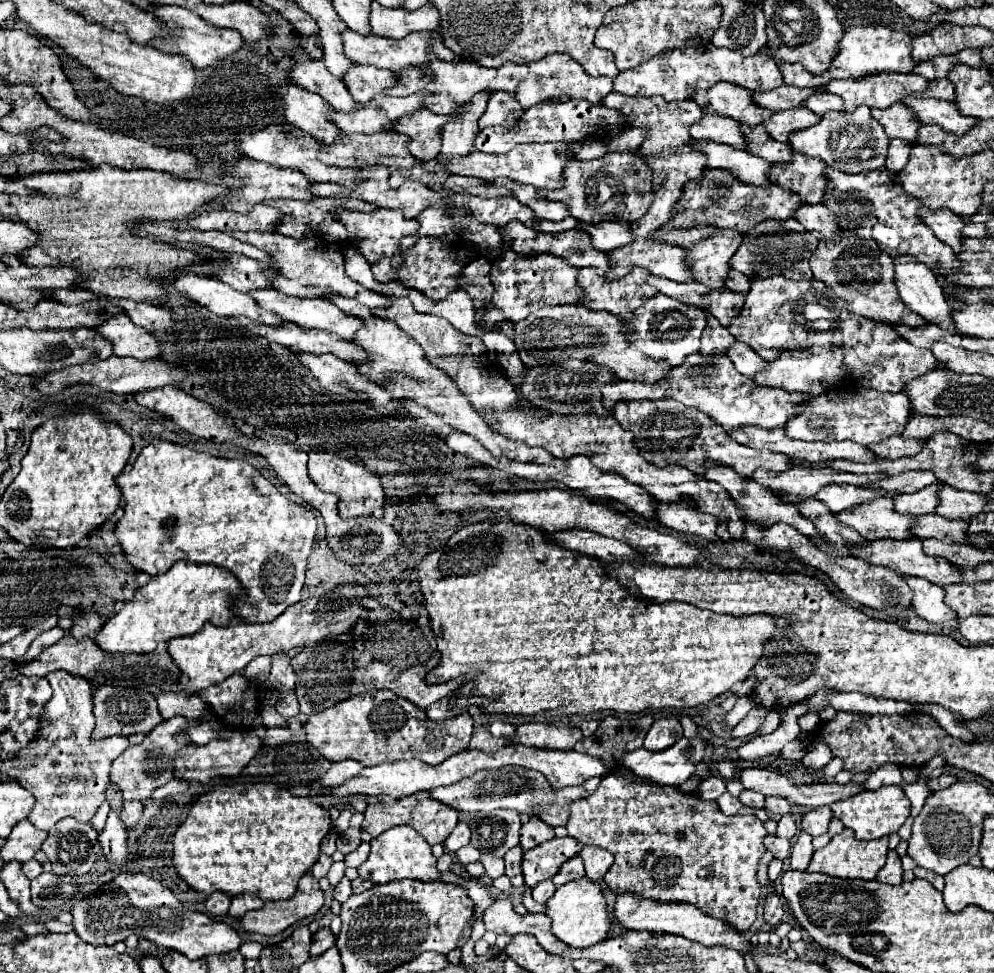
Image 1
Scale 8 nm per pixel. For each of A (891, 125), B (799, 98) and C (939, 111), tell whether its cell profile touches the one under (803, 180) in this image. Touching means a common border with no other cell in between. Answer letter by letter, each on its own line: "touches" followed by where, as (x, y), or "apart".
A: apart
B: apart
C: apart

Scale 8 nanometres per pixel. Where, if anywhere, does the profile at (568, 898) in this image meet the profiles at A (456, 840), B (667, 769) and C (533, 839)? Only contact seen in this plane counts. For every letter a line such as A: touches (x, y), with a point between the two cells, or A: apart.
A: apart
B: apart
C: apart

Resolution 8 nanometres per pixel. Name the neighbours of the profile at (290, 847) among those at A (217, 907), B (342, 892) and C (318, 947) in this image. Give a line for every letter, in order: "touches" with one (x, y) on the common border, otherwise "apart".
A: touches (220, 891)
B: apart
C: apart

